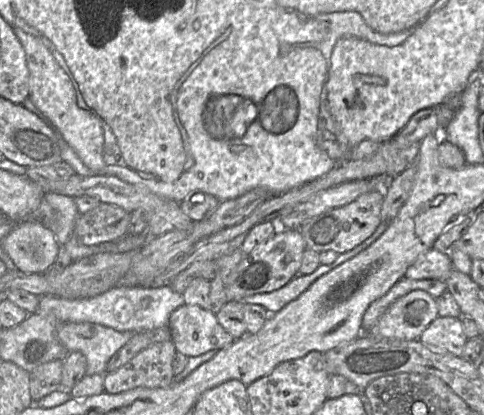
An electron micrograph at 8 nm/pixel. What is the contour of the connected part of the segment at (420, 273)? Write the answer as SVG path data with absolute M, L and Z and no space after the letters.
M432 248L421 255L407 269L405 277L412 280L446 280L452 270L452 261L449 252L442 252Z

